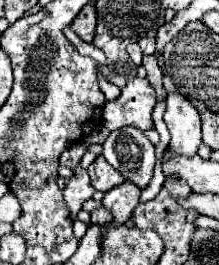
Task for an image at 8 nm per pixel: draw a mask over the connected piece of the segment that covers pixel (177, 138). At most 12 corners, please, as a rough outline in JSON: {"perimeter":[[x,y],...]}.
{"perimeter":[[169,92],[163,120],[169,150],[195,156],[201,144],[197,108]]}

